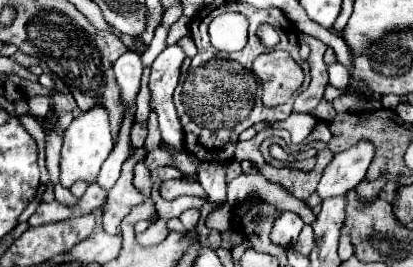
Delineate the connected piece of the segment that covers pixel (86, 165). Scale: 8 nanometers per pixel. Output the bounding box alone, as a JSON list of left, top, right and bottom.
[60,107,114,187]

